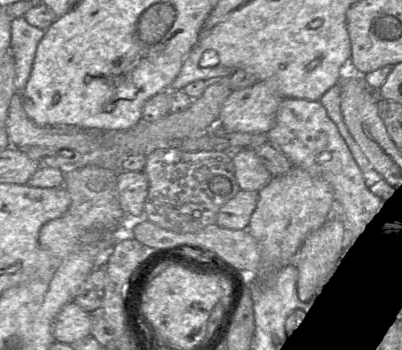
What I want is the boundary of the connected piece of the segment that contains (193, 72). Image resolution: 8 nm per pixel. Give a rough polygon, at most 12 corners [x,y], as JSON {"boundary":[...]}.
{"boundary":[[195,45],[170,90],[183,89],[199,79],[227,77],[235,70],[221,65],[200,66]]}

